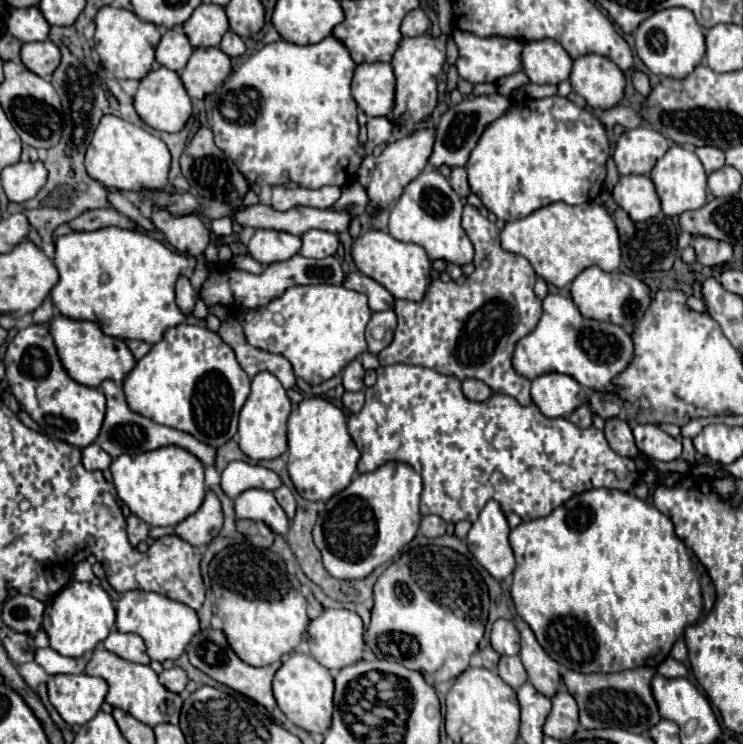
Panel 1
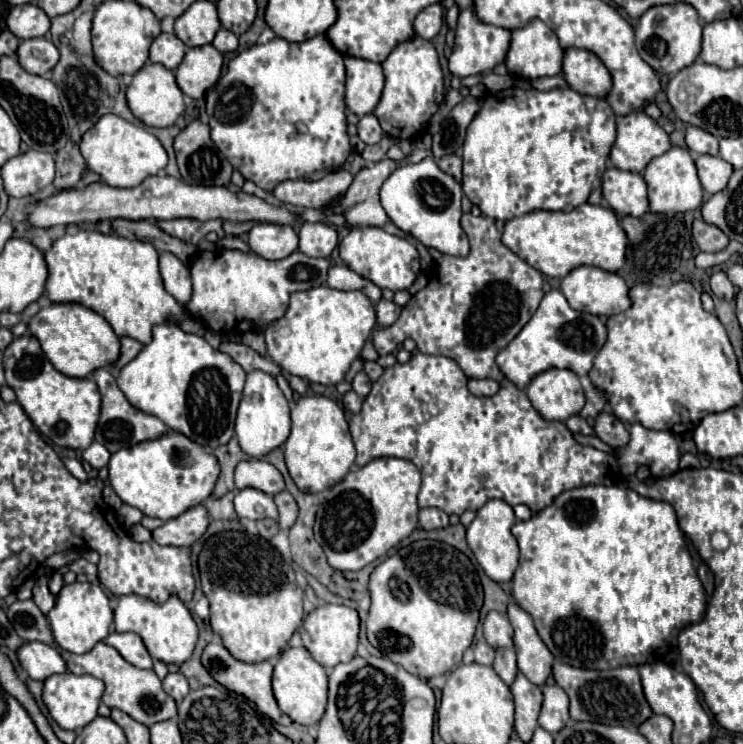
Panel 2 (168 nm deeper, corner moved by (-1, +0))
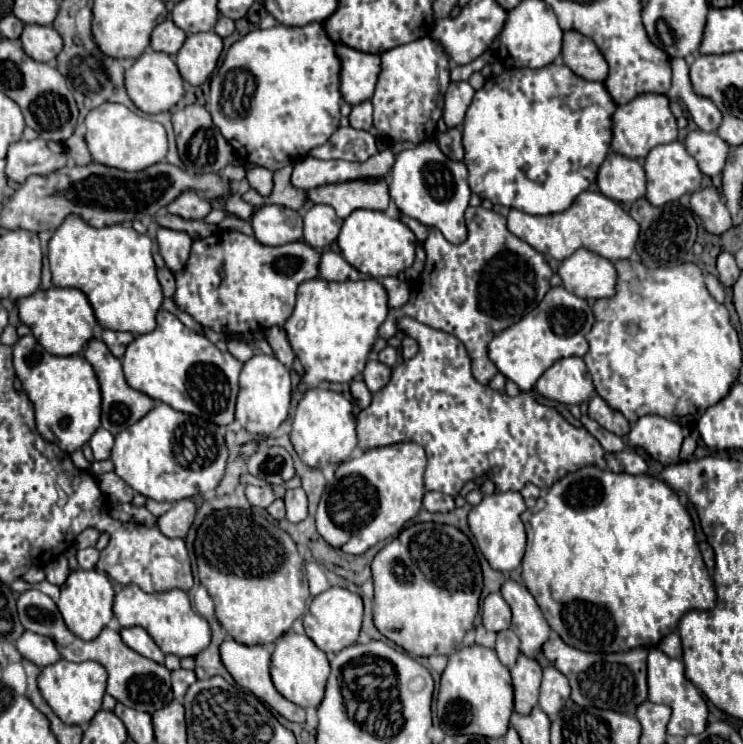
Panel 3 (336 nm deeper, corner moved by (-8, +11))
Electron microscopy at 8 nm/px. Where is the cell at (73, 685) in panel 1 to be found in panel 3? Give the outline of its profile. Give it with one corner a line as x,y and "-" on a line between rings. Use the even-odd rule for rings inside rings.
60,659
58,663
46,665
38,677
38,687
46,703
52,707
52,711
66,723
66,725
82,725
88,723
96,711
102,707
102,697
106,693
106,669
96,661
84,661
84,663
72,663
66,659

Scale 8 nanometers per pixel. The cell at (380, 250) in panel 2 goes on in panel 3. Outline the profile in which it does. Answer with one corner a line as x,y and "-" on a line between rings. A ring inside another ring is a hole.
356,209
344,219
342,231
338,235
338,247
342,257
368,277
392,277
408,267
412,267
416,257
416,235
400,219
390,219
384,211

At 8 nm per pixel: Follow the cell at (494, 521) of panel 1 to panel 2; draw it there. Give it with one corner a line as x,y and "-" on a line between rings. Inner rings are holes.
489,500
489,504
485,504
483,508
477,510
475,520
467,528
467,544
469,544
471,552
475,554
479,566
485,570
485,574
495,582
509,582
517,568
519,546
511,534
511,526
515,524
515,520
517,518
509,504
505,504
503,500

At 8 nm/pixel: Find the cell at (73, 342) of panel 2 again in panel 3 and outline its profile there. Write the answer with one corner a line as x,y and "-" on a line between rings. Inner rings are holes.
50,287
48,291
38,289
34,295
18,301
18,311
20,321
24,321
32,329
32,335
38,339
38,343
48,353
60,357
80,355
86,349
88,341
96,337
94,331
100,327
88,297
80,289
58,289
58,287

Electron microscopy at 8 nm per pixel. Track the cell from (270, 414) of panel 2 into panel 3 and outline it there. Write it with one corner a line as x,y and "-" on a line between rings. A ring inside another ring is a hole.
256,353
244,363
240,373
240,393
236,403
236,421
252,435
272,435
288,419
292,401
292,383
288,369
272,355

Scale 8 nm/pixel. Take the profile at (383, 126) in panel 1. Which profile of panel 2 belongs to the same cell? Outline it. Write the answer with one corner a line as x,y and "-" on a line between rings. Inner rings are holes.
373,114
361,116
357,124
357,134
365,144
377,144
385,136
385,132
381,132
381,126

